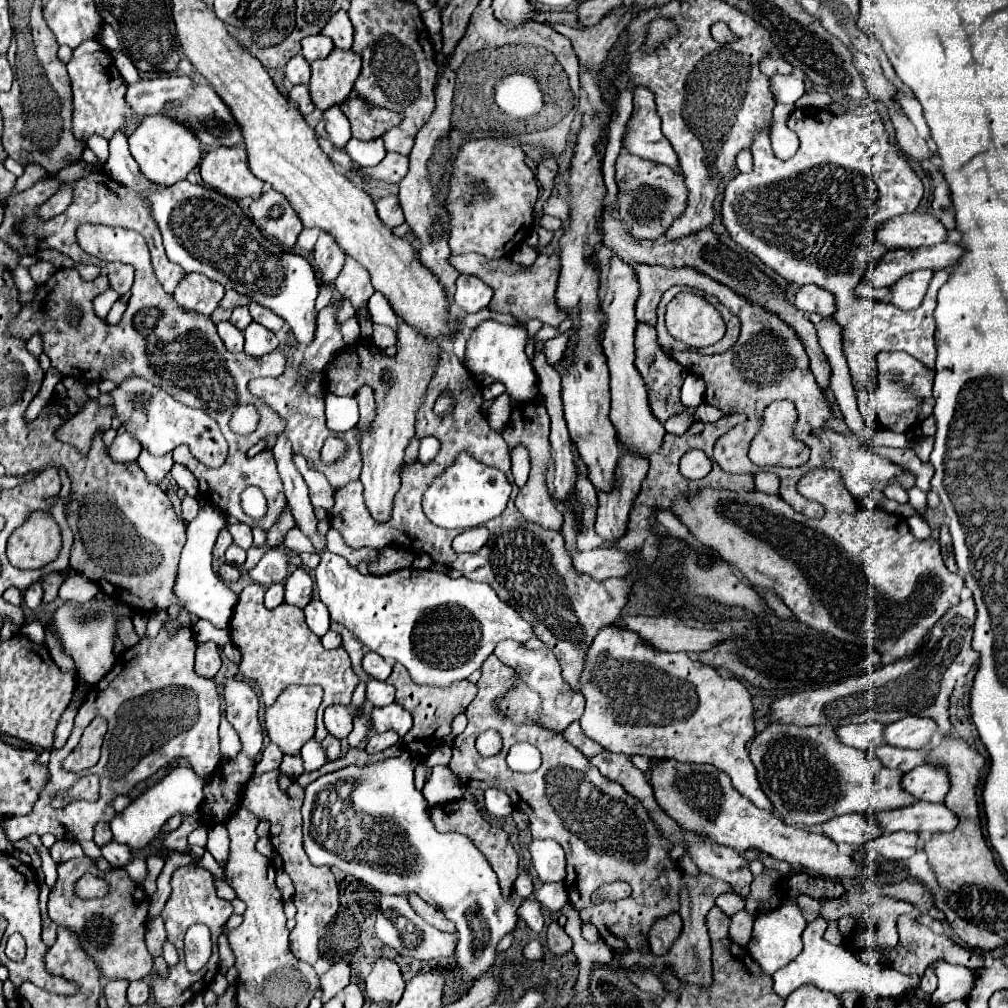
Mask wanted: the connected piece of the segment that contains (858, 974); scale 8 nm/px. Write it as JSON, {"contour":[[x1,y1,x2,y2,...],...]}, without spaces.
{"contour":[[824,919,808,923,808,927,802,935,802,941,804,941,802,953,794,961,790,961,788,965,784,965,782,969,778,969,772,975,774,991,782,999,786,999,792,991,796,991,804,983,816,983,820,989,832,991,836,995,840,995,844,991,862,991,862,993,868,993,868,995,876,993,876,997,900,997,914,983,920,983,920,977,904,977,902,973,898,973,894,969,886,969,882,965,864,965,848,949,842,949,838,945,828,943,822,937,824,929,826,929]]}

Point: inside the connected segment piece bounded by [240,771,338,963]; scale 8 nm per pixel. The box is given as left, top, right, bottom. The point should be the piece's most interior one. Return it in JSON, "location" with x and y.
{"location":[316,898]}

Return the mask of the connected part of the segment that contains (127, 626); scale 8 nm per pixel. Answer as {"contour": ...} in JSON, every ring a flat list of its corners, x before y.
{"contour":[[124,618,118,621,118,638,126,649,136,645,140,638,134,630,132,619]]}

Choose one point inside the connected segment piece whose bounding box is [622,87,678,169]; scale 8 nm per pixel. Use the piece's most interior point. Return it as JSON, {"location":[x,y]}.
{"location":[643,137]}

